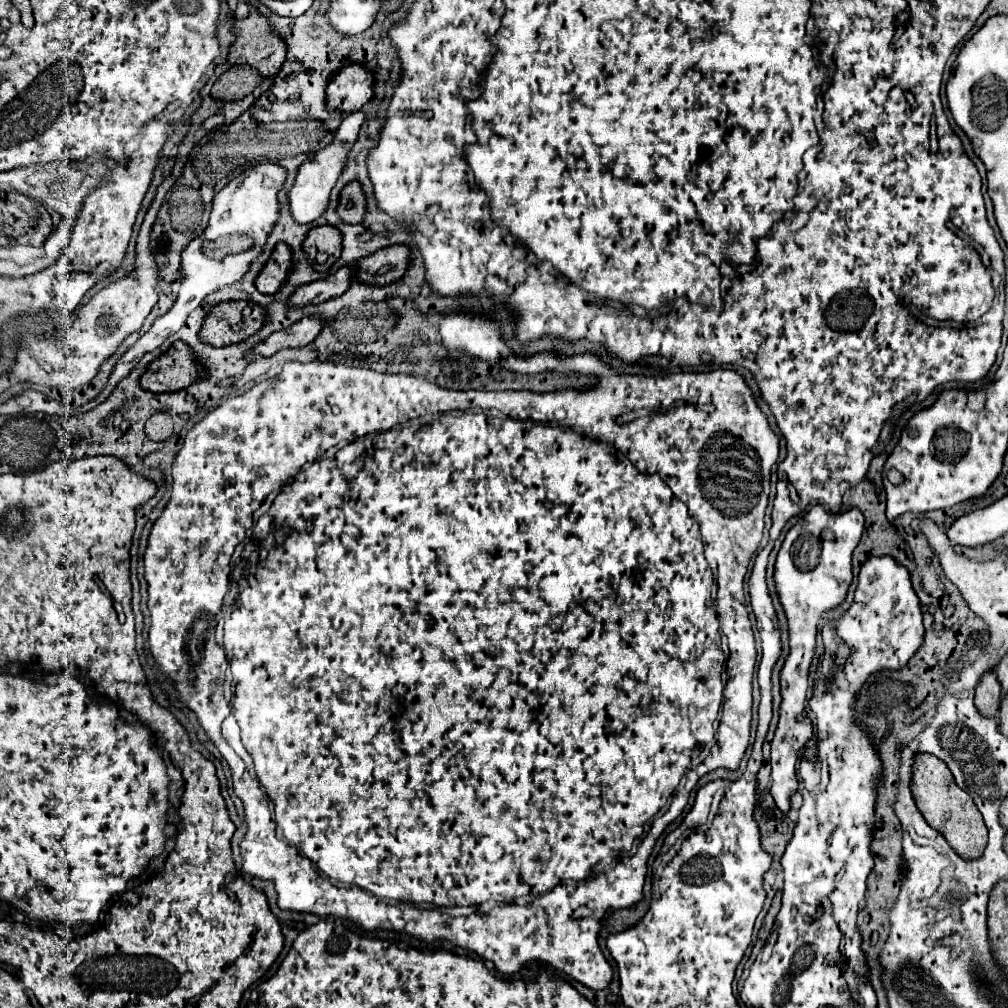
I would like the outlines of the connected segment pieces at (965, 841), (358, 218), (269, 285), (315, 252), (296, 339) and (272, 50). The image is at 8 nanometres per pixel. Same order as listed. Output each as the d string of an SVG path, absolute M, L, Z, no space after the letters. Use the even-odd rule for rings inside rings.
M932 754L914 756L910 790L912 790L914 802L920 810L920 814L924 816L924 820L946 838L946 842L952 846L952 850L960 858L976 860L976 858L982 856L982 852L986 848L986 840L988 840L986 824L984 824L984 820L982 820L982 816L980 816L972 798L966 796L962 802L956 800L956 798L960 798L960 794L966 794L966 792L956 786L948 766L940 758L936 758ZM942 794L950 794L950 804L948 804L948 798L942 796Z
M350 182L340 194L338 214L348 224L360 224L364 220L364 212L366 212L366 196L362 192L362 186L360 182Z
M278 244L270 260L266 262L264 270L256 278L256 288L262 294L278 292L284 286L290 270L292 270L292 250L286 244Z
M316 226L308 232L304 250L318 272L328 272L328 268L340 258L342 234L336 226Z
M306 316L294 322L290 328L274 332L268 340L258 344L254 352L260 352L262 356L272 356L284 348L302 348L314 342L314 338L322 332L322 328L324 328L324 320L320 320L318 316Z
M250 14L244 20L236 20L236 42L230 48L226 68L234 64L248 64L262 76L274 76L286 62L286 42L276 36L270 22L262 22L262 16L254 20Z

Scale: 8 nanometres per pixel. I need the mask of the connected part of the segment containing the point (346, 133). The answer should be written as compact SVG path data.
M352 112L346 116L346 120L342 120L340 128L338 128L338 134L334 138L334 142L320 150L312 160L304 162L298 170L298 176L296 176L296 182L292 186L292 190L288 192L288 202L290 202L290 210L292 210L292 216L296 218L296 222L300 224L308 224L308 222L314 222L316 218L322 216L322 212L328 208L328 200L330 200L330 190L334 188L336 180L340 178L344 166L346 166L346 158L348 158L348 152L350 148L354 146L354 142L358 140L358 132L360 132L360 126L364 124L366 116L364 112Z

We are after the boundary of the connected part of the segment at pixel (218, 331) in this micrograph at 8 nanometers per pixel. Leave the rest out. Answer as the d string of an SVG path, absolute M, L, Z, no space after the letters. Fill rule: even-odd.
M224 302L206 316L200 338L212 346L238 344L256 334L266 322L266 308L252 302Z

